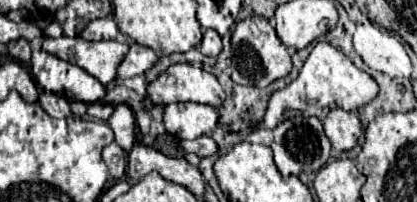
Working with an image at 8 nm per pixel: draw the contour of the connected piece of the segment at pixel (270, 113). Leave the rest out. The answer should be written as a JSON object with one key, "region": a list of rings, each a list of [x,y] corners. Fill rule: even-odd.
{"region":[[[318,42],[310,52],[308,60],[304,62],[298,78],[286,88],[272,94],[264,120],[262,124],[258,124],[258,128],[272,130],[292,116],[316,116],[322,120],[330,112],[330,108],[358,110],[370,100],[374,100],[374,96],[378,96],[378,84],[370,74],[356,68],[350,58],[344,56],[344,52],[340,52],[332,44]]]}

